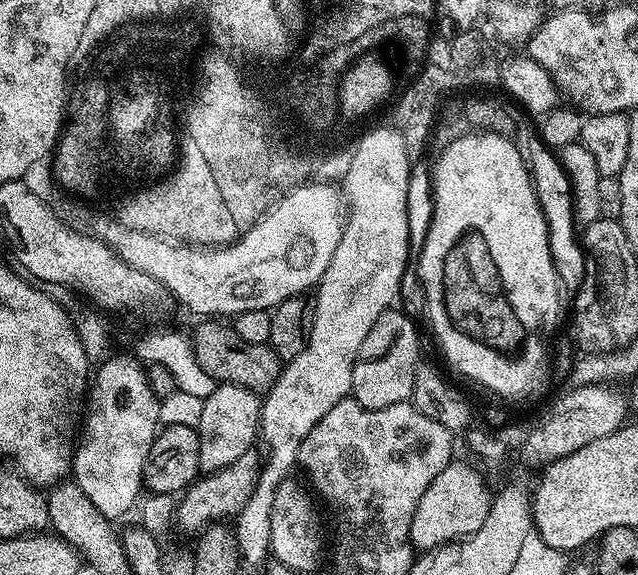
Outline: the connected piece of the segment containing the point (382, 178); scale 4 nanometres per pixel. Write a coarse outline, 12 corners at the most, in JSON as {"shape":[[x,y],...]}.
{"shape":[[390,126],[351,151],[313,333],[261,403],[271,446],[234,522],[271,545],[277,485],[351,395],[407,267],[412,160]]}

